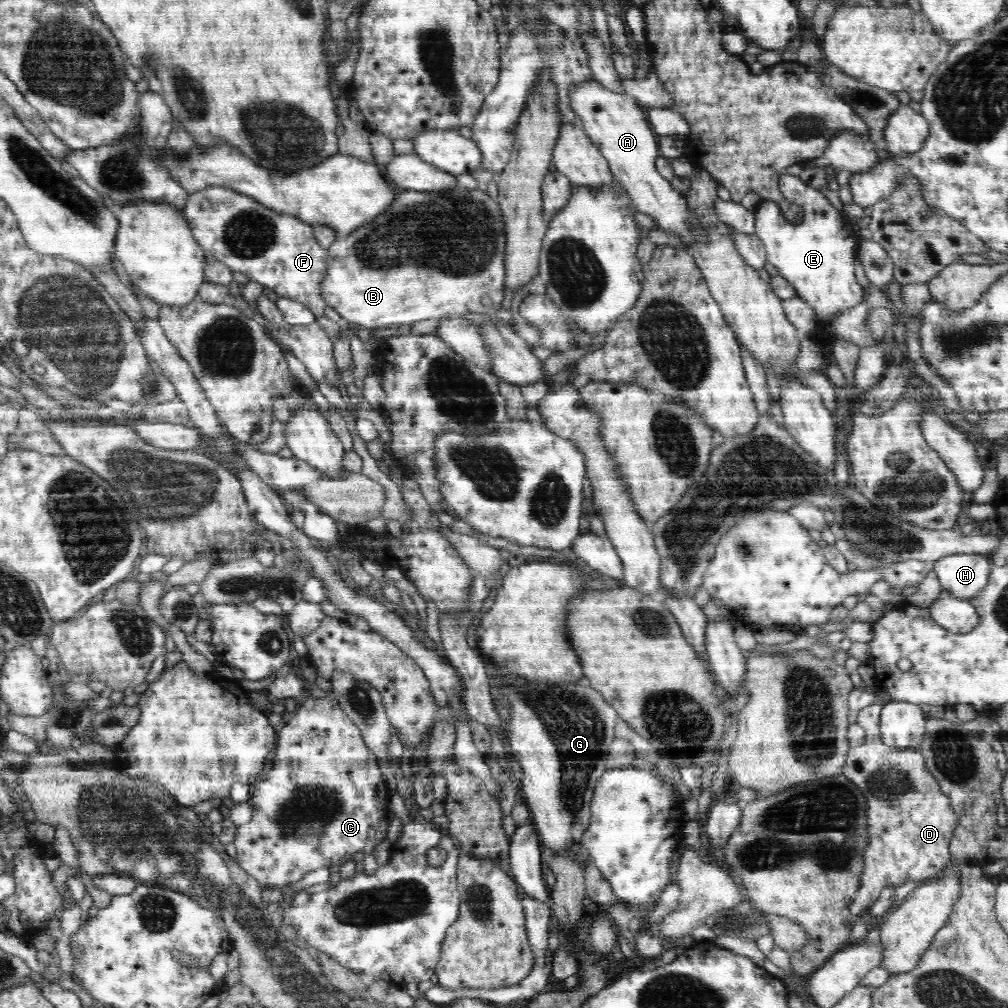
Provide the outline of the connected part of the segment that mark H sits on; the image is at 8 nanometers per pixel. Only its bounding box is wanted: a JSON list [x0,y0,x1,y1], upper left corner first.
[933,554,992,598]

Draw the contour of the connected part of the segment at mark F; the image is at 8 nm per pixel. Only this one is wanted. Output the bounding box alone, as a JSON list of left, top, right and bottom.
[183,186,328,318]

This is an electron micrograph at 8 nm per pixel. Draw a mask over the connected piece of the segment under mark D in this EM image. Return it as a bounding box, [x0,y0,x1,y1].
[842,688,958,916]

